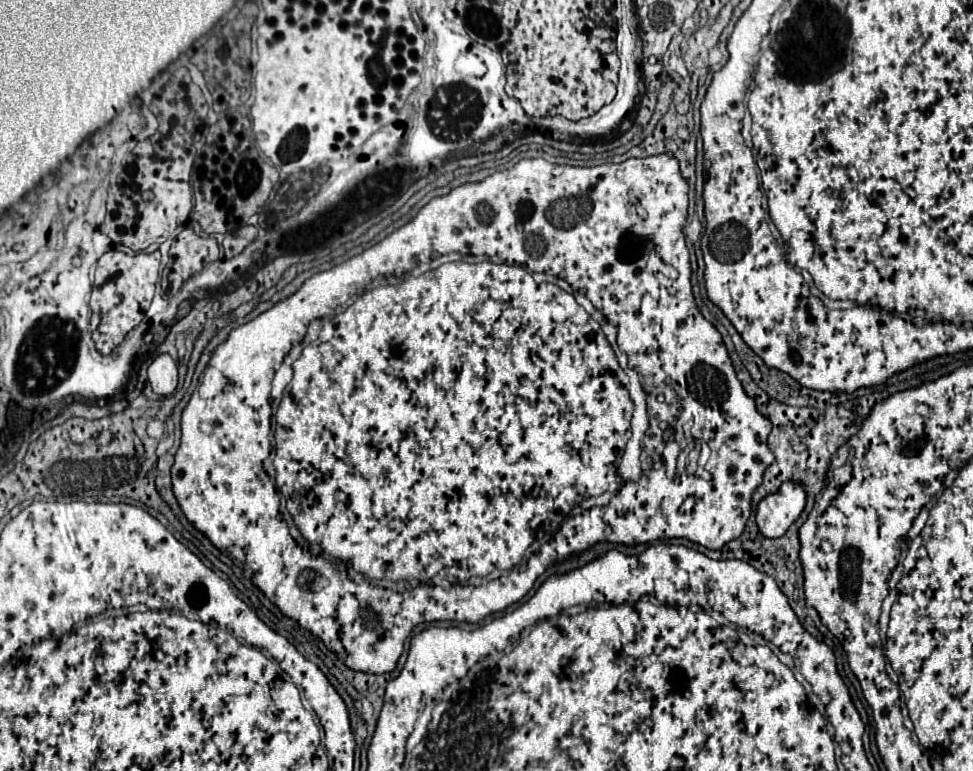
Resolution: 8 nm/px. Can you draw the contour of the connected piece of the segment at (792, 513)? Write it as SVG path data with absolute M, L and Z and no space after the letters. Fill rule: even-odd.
M785 482L777 494L763 498L757 508L757 526L765 538L781 538L805 508L805 492Z

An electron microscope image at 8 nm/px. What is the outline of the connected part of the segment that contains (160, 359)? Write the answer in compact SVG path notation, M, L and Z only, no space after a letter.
M169 354L157 356L153 364L149 366L149 382L153 386L153 392L159 396L169 396L177 388L177 364Z

